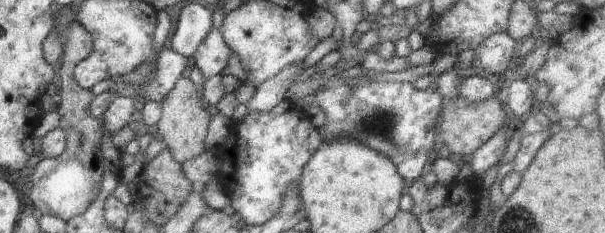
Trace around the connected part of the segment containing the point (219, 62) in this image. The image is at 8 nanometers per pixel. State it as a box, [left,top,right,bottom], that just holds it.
[193,27,232,78]

